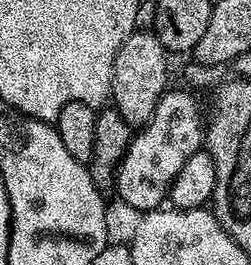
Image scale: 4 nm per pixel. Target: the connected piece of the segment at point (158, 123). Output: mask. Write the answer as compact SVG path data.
M172 88L165 92L162 97L160 97L160 103L156 105L156 111L152 113L152 119L145 122L143 126L139 127L139 129L135 131L132 143L129 144L128 150L126 153L124 153L124 159L121 160L120 167L116 169L116 173L114 175L114 190L117 190L117 192L120 193L120 198L125 202L126 205L133 206L134 209L140 210L139 212L147 212L165 205L168 196L168 187L172 185L172 182L176 178L176 173L180 171L182 164L186 164L186 160L191 157L192 154L197 153L197 151L201 149L202 143L205 141L206 132L202 123L202 118L200 122L200 106L198 103L196 103L196 98L194 95L187 94L187 92L192 92L189 92L187 89L184 90L175 90L175 88Z

